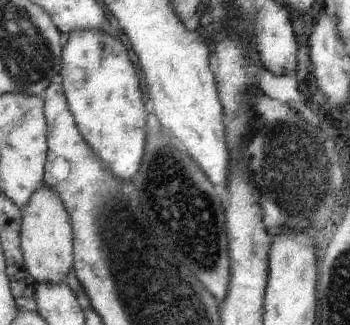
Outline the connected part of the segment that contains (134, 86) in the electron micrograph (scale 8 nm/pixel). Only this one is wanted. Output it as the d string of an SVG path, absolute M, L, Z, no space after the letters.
M100 30L68 34L61 52L61 87L82 138L116 178L130 182L140 168L146 146L147 111L134 66L116 35Z

